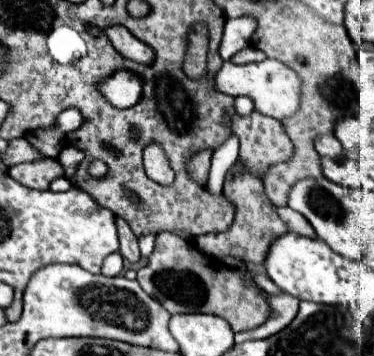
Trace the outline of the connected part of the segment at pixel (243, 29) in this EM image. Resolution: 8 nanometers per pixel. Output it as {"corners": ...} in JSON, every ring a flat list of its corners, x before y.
{"corners":[[240,17,240,19,228,19,226,21,226,33,220,43,220,57,230,59,232,53,238,53,248,45,250,33,254,33,256,23,250,17]]}

